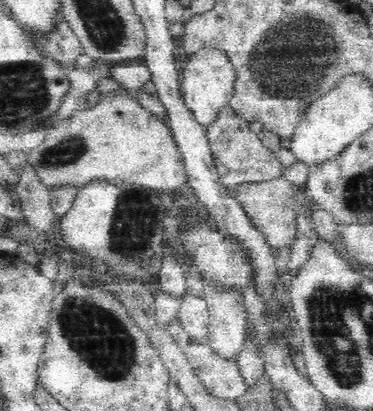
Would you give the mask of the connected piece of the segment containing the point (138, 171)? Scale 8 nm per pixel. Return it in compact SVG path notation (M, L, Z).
M116 88L100 93L94 106L80 107L45 130L41 143L34 147L28 158L28 165L36 167L36 173L48 185L72 183L77 187L93 178L100 177L114 181L117 185L134 183L159 192L174 192L188 180L188 169L174 133L162 114L148 110L137 99L135 92Z

